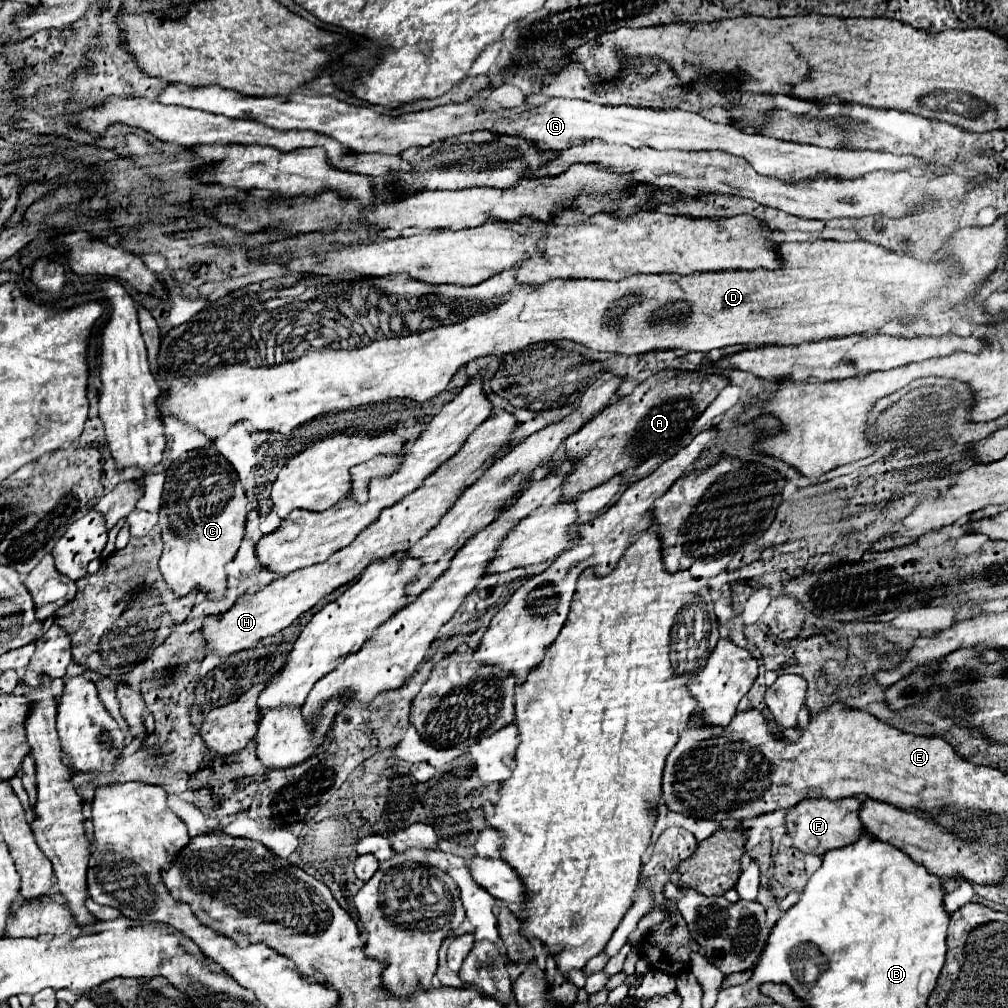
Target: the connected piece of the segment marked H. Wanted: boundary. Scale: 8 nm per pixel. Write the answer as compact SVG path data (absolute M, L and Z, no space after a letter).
M498 409L474 433L470 433L466 443L454 457L444 461L432 475L428 475L426 481L416 491L412 491L392 507L384 509L380 517L374 523L370 523L348 547L336 551L334 555L330 555L330 559L318 565L310 565L286 577L274 579L272 583L268 583L256 593L240 595L236 603L220 615L206 615L200 629L200 635L204 637L204 651L216 655L220 661L226 661L232 653L250 649L260 639L276 635L278 631L288 627L304 611L314 607L324 595L328 595L330 591L338 589L344 583L354 581L360 575L360 571L368 567L370 561L382 559L386 555L394 555L398 551L408 551L414 543L418 543L426 535L426 531L434 527L434 523L438 523L446 515L446 511L450 511L450 507L466 489L474 473L478 473L484 465L488 465L492 457L498 455L502 447L506 447L512 441L512 435L518 431L518 427L520 425L512 413L508 413L506 409Z

